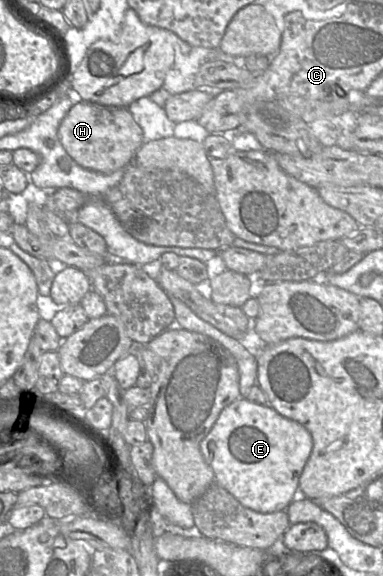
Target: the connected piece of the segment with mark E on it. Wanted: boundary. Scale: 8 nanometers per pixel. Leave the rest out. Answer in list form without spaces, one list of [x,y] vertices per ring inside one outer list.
[[[241,398],[226,407],[220,414],[207,437],[201,442],[201,453],[205,462],[212,468],[215,474],[215,482],[231,493],[244,507],[262,514],[286,511],[288,506],[296,500],[299,494],[299,482],[307,461],[313,449],[313,439],[310,432],[300,423],[287,419],[280,415],[271,406],[262,406]]]

